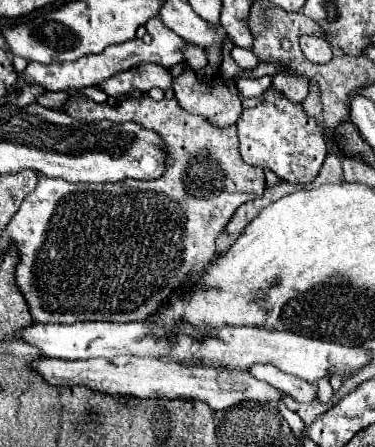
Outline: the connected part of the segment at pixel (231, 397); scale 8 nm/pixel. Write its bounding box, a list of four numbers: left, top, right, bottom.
[31,356,283,410]

